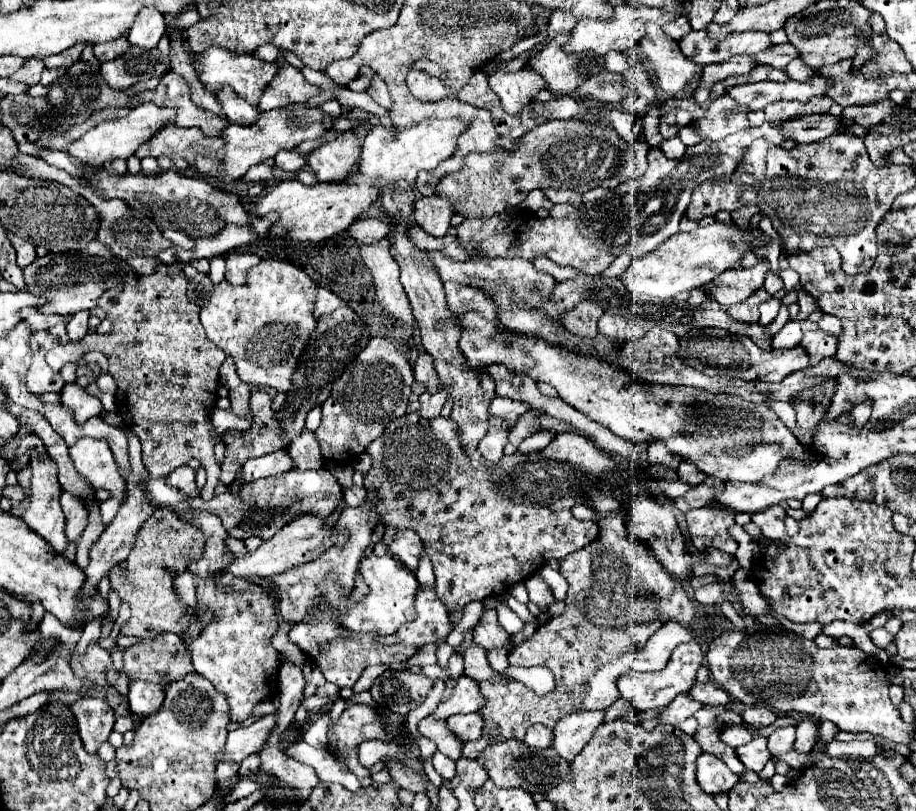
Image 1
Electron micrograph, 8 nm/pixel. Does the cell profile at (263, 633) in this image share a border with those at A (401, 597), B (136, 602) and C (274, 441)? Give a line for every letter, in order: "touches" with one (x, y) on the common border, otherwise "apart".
A: apart
B: touches (199, 530)
C: apart

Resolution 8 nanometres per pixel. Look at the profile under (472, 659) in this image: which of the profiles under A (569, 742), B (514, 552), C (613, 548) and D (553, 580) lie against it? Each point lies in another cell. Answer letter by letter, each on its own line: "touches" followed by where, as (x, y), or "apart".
A: apart
B: apart
C: touches (494, 681)
D: apart

